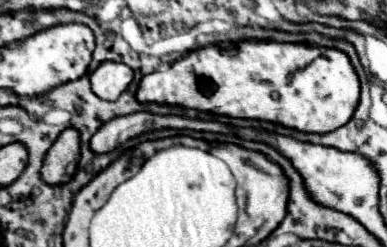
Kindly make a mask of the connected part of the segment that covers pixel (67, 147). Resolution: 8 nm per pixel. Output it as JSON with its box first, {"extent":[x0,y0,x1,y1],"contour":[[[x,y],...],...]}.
{"extent":[42,128,80,186],"contour":[[[66,128],[44,158],[42,180],[52,186],[66,184],[76,174],[78,158],[80,158],[80,132],[76,128]]]}

